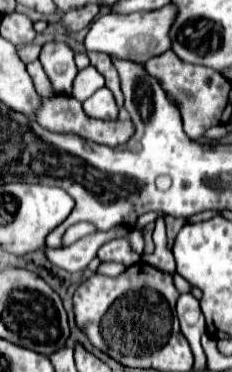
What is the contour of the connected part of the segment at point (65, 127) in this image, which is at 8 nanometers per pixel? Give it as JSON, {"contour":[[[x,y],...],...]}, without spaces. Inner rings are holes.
{"contour":[[[57,94],[53,98],[43,98],[43,106],[39,108],[39,114],[35,114],[35,120],[51,130],[51,132],[59,132],[59,134],[77,134],[85,140],[97,142],[97,144],[105,144],[105,146],[119,146],[125,144],[131,136],[133,136],[133,122],[121,122],[121,120],[95,120],[89,118],[81,104],[71,96],[71,98],[63,98],[63,94]]]}

